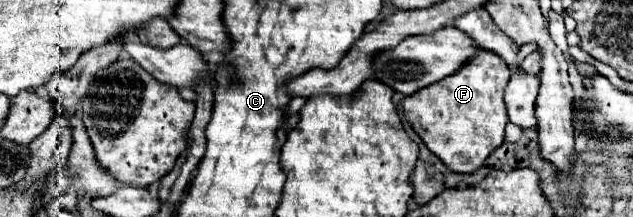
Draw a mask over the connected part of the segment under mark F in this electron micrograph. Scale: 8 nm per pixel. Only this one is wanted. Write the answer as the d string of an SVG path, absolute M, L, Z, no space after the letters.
M480 50L474 60L470 60L464 68L460 68L456 74L434 82L432 86L402 98L402 108L406 120L412 124L416 134L424 140L430 152L434 152L452 172L458 174L472 174L478 168L484 166L486 158L504 142L504 128L508 124L508 114L504 106L504 88L510 78L510 68L506 62L502 62L500 56Z

